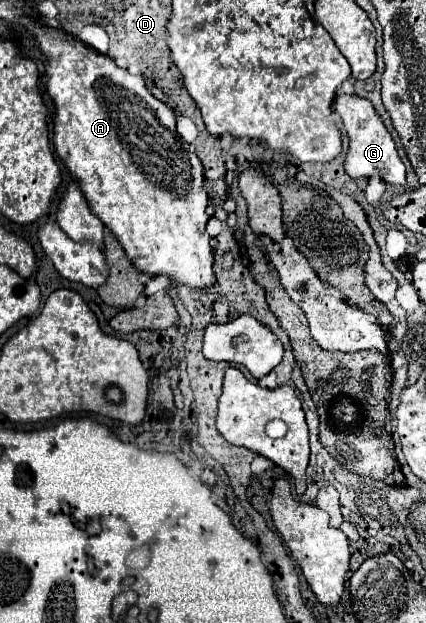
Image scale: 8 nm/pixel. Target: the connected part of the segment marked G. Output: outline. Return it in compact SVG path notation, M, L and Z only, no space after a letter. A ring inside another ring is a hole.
M336 95L334 111L342 119L342 123L348 131L348 139L350 139L348 153L346 153L346 159L344 159L344 171L354 179L376 175L386 183L406 185L404 163L398 157L398 151L396 151L396 145L392 141L390 131L384 127L382 119L376 113L376 109L372 107L372 103L364 97L358 97L358 95Z

